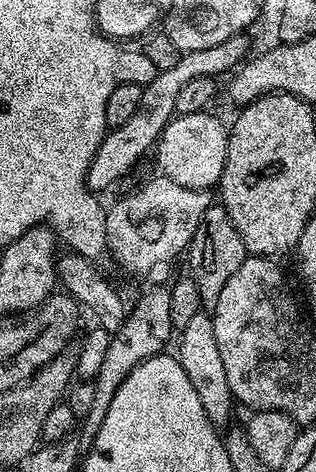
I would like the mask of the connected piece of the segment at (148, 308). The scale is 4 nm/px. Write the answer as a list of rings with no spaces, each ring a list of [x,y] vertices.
[[[164,286],[162,288],[152,288],[133,308],[131,305],[130,311],[124,317],[123,326],[111,337],[109,349],[106,350],[105,361],[102,362],[101,370],[94,379],[96,386],[94,406],[90,410],[90,414],[86,414],[82,418],[82,423],[78,428],[77,440],[81,453],[86,454],[92,448],[93,439],[102,426],[102,418],[114,398],[116,388],[122,386],[122,382],[128,377],[130,370],[134,370],[134,366],[146,362],[146,358],[161,355],[165,351],[164,343],[171,336],[173,339],[174,329],[170,318],[168,288]]]

